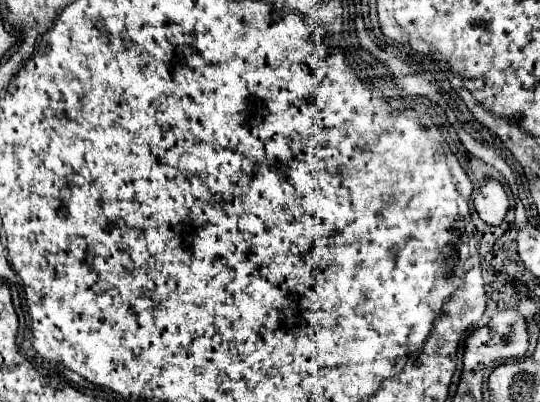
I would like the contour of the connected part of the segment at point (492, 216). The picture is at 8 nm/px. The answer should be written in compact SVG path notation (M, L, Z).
M486 180L480 188L482 196L474 198L474 208L478 216L492 226L498 226L504 222L504 216L508 212L508 196L500 182Z

